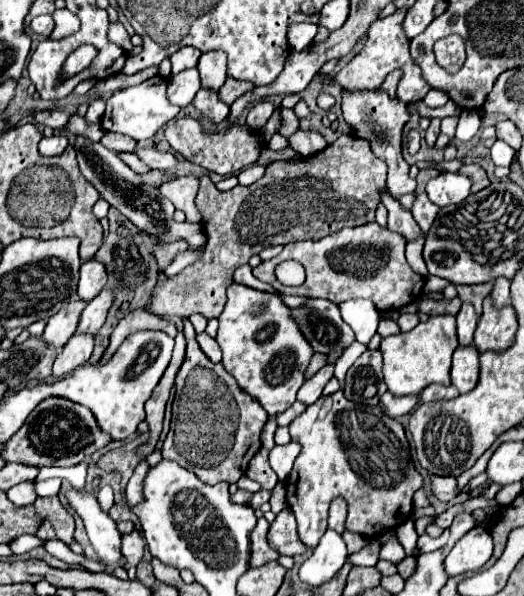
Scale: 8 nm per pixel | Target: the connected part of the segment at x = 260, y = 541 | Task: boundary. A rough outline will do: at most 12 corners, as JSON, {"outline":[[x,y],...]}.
{"outline":[[260,518],[252,532],[252,568],[280,556],[268,544],[270,522]]}

